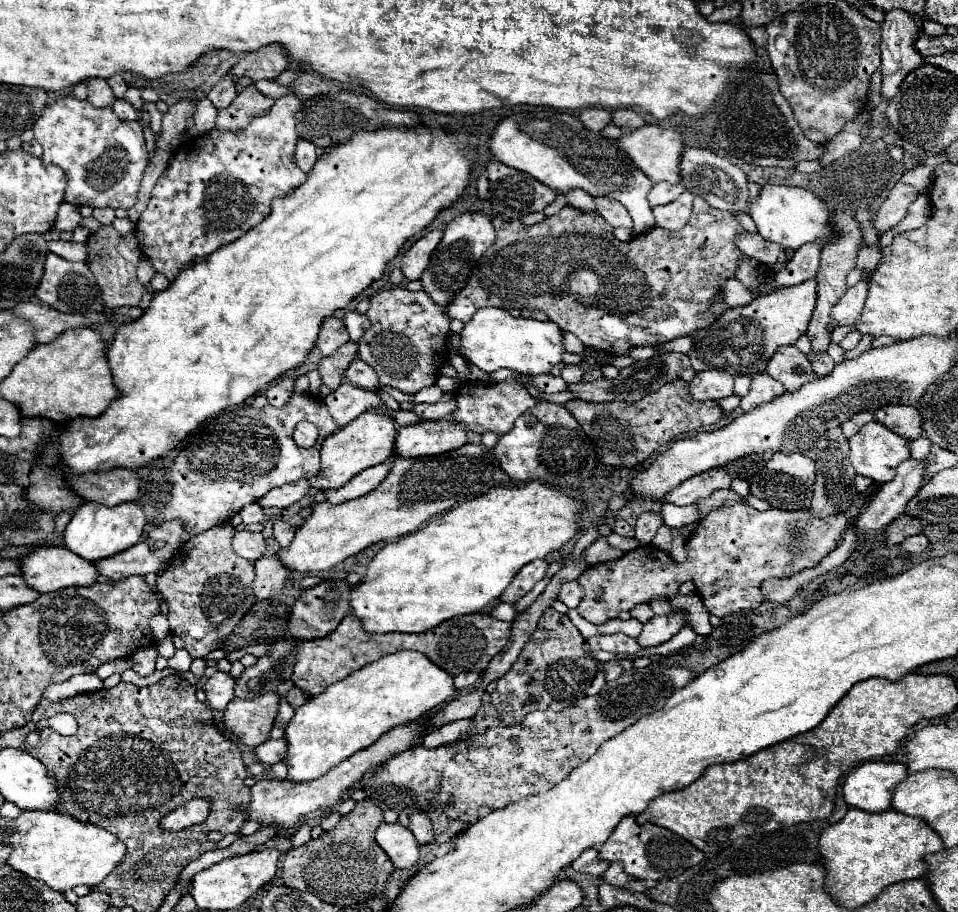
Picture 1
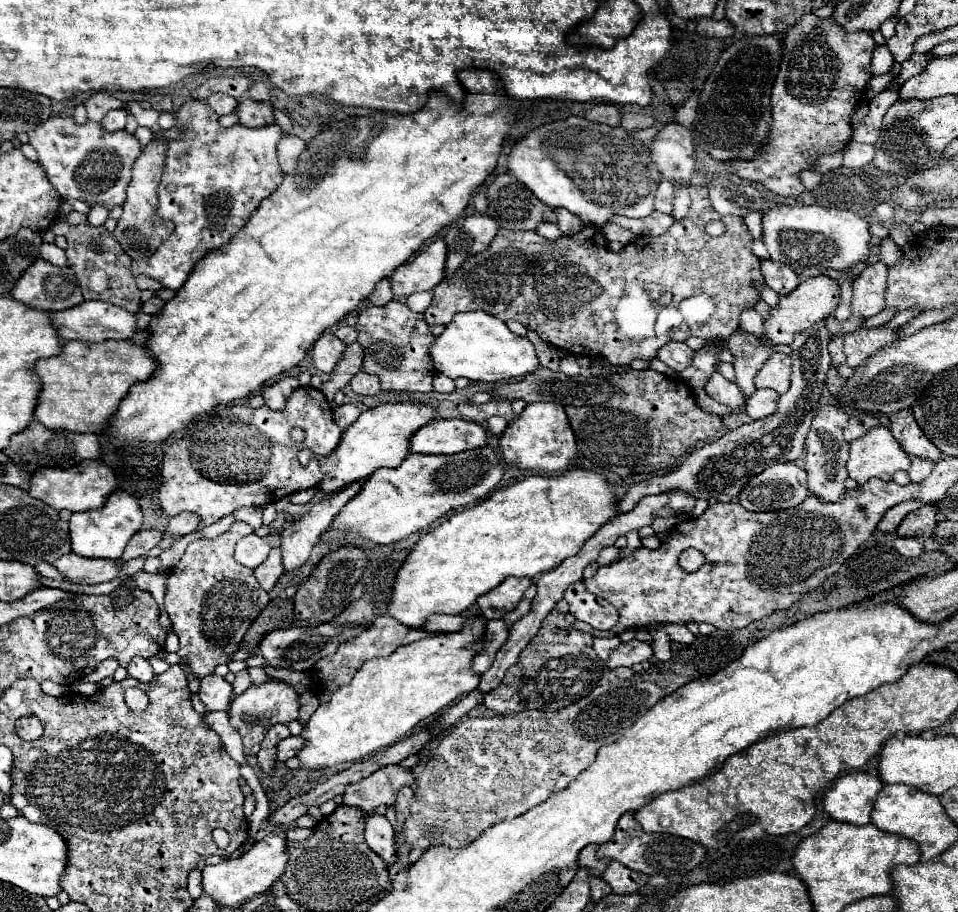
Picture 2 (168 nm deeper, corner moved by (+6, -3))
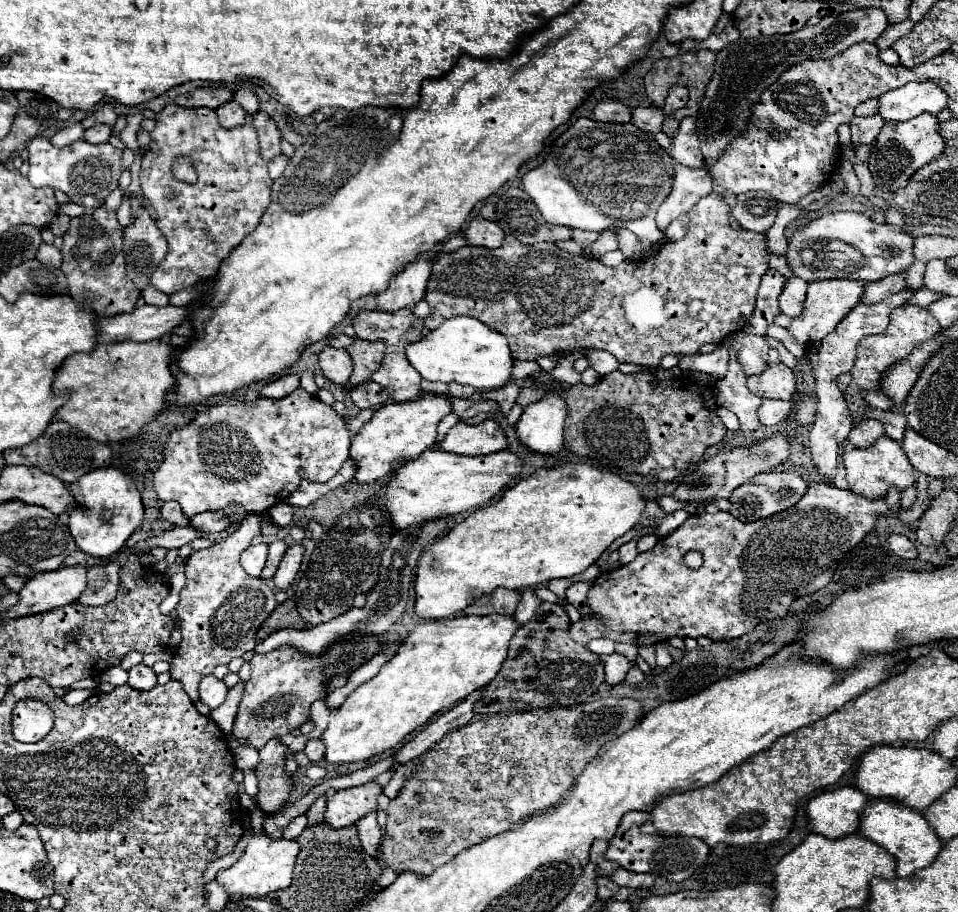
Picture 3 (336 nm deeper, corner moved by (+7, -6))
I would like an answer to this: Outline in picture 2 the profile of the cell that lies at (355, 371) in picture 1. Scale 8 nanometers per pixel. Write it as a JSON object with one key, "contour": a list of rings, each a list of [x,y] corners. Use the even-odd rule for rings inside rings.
{"contour":[[[359,371],[353,379],[351,379],[351,389],[357,393],[357,395],[365,395],[365,397],[375,397],[381,387],[379,387],[379,379],[377,375],[369,375],[365,371]]]}

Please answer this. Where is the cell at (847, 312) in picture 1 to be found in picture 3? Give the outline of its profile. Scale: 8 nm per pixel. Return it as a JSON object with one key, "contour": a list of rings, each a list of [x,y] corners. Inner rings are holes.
{"contour":[[[890,274],[878,282],[866,282],[864,284],[864,294],[862,294],[862,304],[878,304],[884,298],[900,292],[906,288],[904,274]]]}

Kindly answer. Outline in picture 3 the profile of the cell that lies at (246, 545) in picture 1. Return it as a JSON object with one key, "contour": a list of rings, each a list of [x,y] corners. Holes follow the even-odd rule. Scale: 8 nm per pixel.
{"contour":[[[256,544],[256,546],[250,546],[242,552],[240,564],[250,576],[260,576],[266,556],[268,556],[268,544]]]}

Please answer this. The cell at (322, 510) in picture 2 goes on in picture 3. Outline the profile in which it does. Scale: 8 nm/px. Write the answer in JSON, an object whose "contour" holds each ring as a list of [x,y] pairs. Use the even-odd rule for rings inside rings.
{"contour":[[[292,544],[286,550],[286,554],[284,554],[284,558],[282,558],[280,566],[278,566],[278,572],[274,576],[274,584],[280,590],[286,590],[292,584],[292,580],[296,578],[296,572],[300,570],[302,556],[304,556],[304,546],[302,544]]]}

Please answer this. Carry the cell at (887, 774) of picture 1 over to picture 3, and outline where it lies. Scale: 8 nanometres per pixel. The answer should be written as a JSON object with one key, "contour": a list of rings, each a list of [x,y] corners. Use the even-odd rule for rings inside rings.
{"contour":[[[840,786],[822,792],[808,802],[812,830],[828,838],[848,836],[858,830],[858,818],[866,808],[868,796],[856,786]]]}

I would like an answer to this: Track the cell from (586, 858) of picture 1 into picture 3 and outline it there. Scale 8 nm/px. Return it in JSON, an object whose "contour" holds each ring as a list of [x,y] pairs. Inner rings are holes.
{"contour":[[[596,840],[592,844],[592,850],[590,850],[590,862],[596,864],[596,866],[606,866],[610,862],[604,862],[604,852],[608,848],[608,842],[602,842],[602,840]]]}

